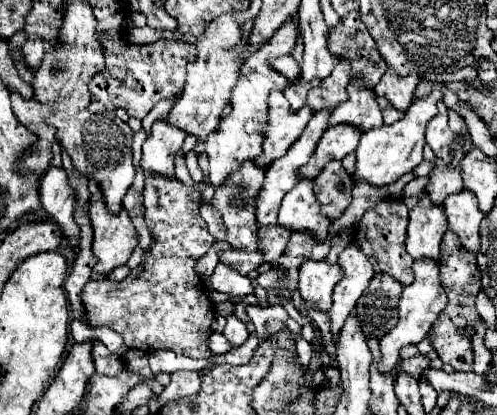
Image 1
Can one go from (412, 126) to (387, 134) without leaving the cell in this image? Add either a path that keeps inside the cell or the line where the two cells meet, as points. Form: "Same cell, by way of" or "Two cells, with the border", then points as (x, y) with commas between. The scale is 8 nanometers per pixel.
Same cell, by way of (403, 142)

